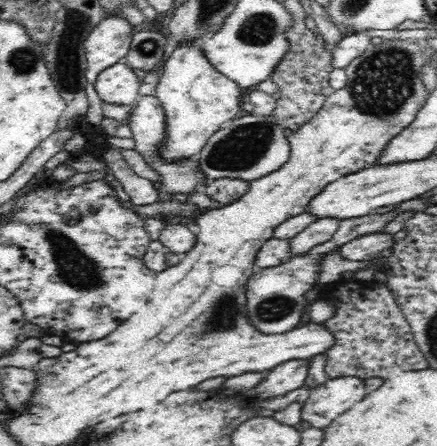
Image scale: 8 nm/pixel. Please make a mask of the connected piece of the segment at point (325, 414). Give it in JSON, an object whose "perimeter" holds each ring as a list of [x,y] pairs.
{"perimeter":[[[337,377],[310,390],[309,397],[302,404],[301,419],[316,429],[326,429],[335,419],[347,412],[356,402],[366,397],[367,391],[362,379],[357,377]]]}

